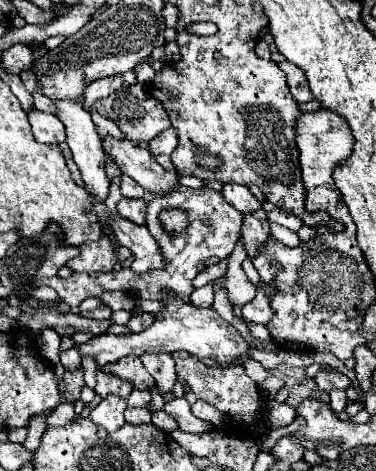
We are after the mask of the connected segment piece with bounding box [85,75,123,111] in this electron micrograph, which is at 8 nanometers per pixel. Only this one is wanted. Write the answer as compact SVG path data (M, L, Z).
M111 75L111 77L105 77L105 79L97 81L97 83L89 83L89 87L85 89L85 109L89 111L91 105L95 103L95 99L111 95L121 85L123 85L123 75Z

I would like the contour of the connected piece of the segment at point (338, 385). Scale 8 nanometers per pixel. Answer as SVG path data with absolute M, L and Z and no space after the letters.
M319 371L315 377L315 383L321 391L331 391L331 389L343 389L345 391L351 385L351 379L339 371Z

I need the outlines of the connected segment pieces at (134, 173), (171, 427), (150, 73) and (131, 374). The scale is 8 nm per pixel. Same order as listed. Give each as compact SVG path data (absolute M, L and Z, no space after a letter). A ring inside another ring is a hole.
M105 137L103 143L107 153L113 155L123 175L135 179L141 187L145 187L145 191L165 195L181 187L177 173L171 169L163 169L147 149L139 149L135 147L135 143L127 139L113 139L113 137Z
M163 409L157 411L157 413L153 413L153 425L159 427L159 429L163 429L163 431L169 431L169 433L177 429L177 421L171 415L167 415Z
M143 63L143 64L138 64L135 68L134 71L137 74L137 82L141 85L147 85L148 80L149 83L153 80L155 76L155 71L152 68L150 63Z
M123 357L123 359L117 359L115 363L107 363L103 367L99 367L99 371L103 373L109 373L109 375L115 375L119 379L125 379L125 381L131 381L135 389L153 389L155 387L155 379L147 373L147 369L143 367L141 359L139 357Z

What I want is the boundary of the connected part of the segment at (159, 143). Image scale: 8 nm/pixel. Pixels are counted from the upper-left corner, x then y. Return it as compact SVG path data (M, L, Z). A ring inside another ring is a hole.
M173 127L165 129L165 133L161 131L161 135L157 135L155 139L149 141L149 151L151 151L153 155L157 155L157 153L171 155L175 147L177 147L177 131L175 131Z

